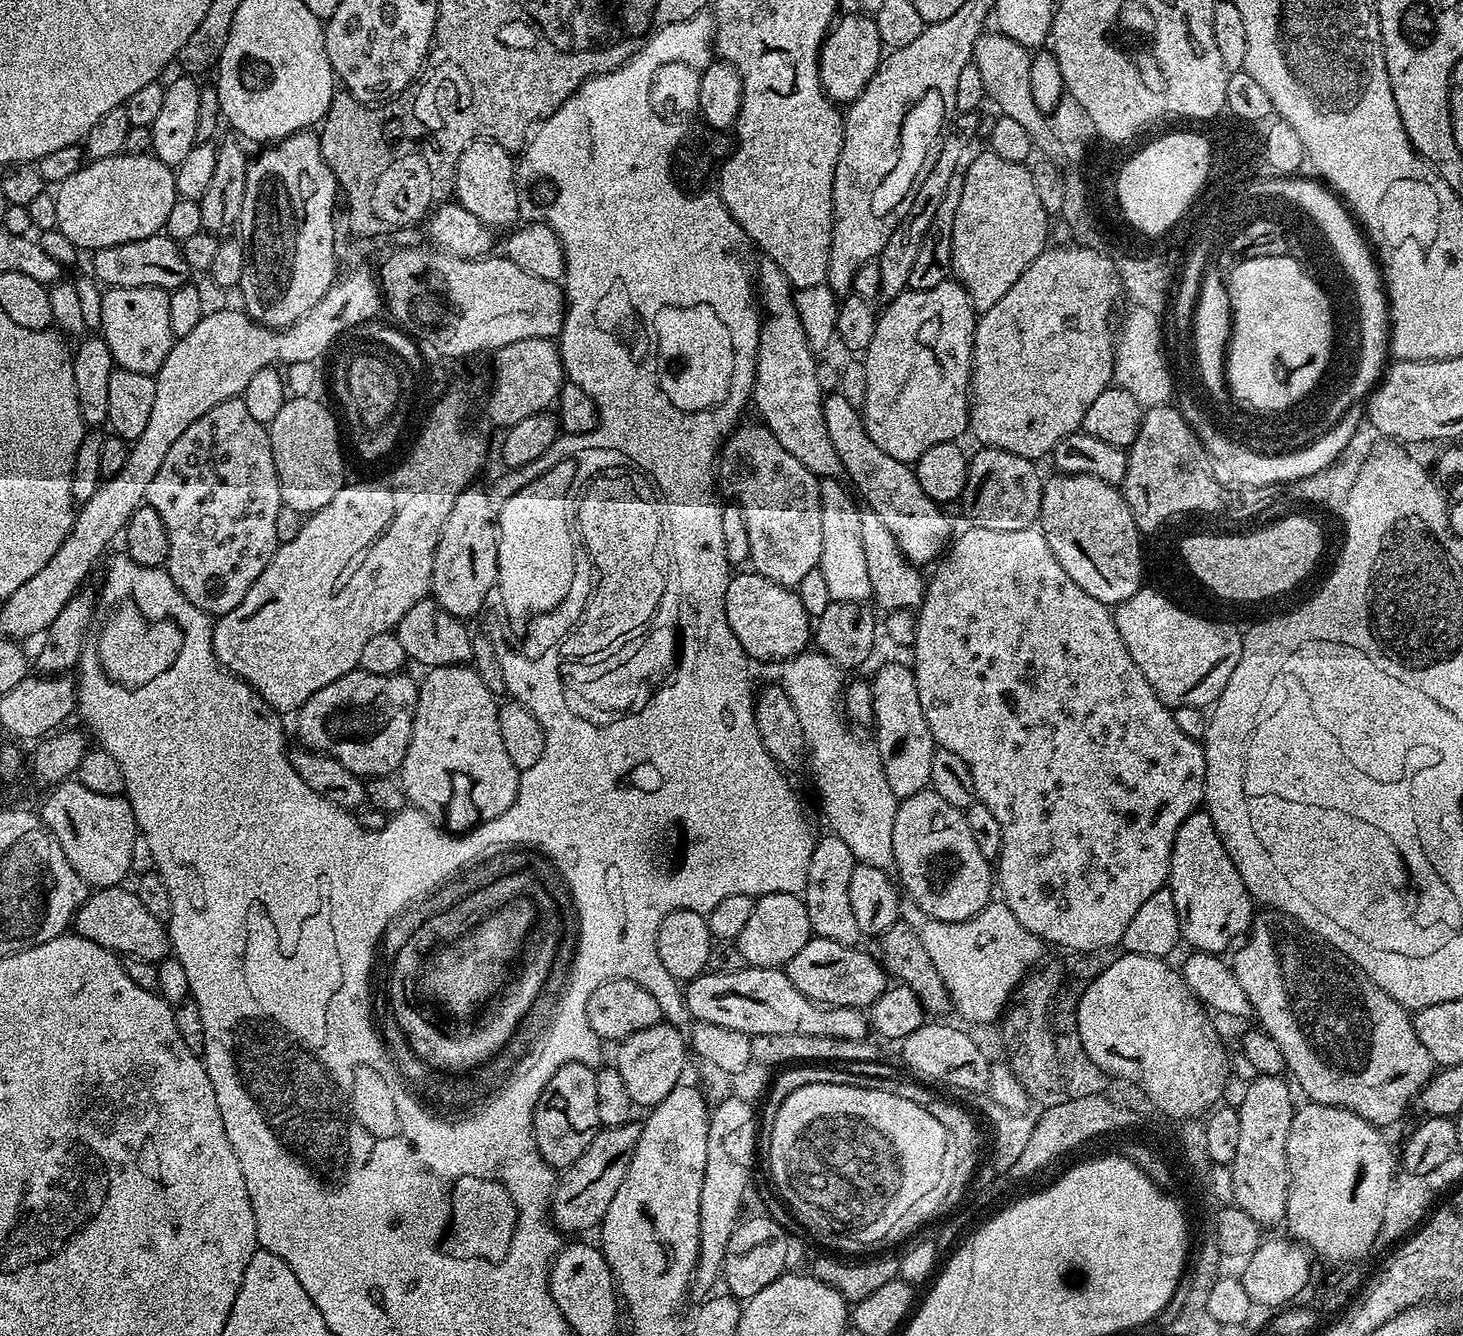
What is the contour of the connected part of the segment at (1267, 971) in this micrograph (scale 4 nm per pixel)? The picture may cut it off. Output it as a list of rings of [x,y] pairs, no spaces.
[[[1260,911],[1253,915],[1246,939],[1231,953],[1230,967],[1242,990],[1246,990],[1246,998],[1250,998],[1255,1019],[1260,1019],[1259,1027],[1282,1049],[1291,1079],[1300,1083],[1311,1103],[1345,1108],[1377,1126],[1402,1119],[1408,1103],[1419,1097],[1434,1075],[1430,1054],[1414,1034],[1409,1009],[1394,1002],[1337,948],[1329,948],[1285,912]]]

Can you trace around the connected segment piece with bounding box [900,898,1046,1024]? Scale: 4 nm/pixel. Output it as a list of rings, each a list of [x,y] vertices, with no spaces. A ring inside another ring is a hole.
[[[904,898],[900,902],[900,920],[909,924],[914,934],[918,934],[918,942],[922,942],[926,954],[930,954],[930,962],[934,962],[938,974],[942,974],[951,1007],[956,1007],[957,1014],[972,1024],[992,1024],[996,1019],[997,1023],[1005,1015],[1016,989],[1023,984],[1025,976],[1041,963],[1040,955],[1046,951],[1044,941],[1030,934],[1030,930],[1014,918],[1010,906],[1000,898],[993,899],[968,920],[953,924],[930,918],[913,900]]]

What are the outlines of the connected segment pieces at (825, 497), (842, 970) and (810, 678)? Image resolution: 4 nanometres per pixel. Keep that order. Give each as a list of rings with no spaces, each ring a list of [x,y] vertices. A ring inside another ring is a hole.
[[[836,478],[820,480],[820,505],[822,506],[822,554],[818,576],[824,579],[829,601],[872,600],[870,574],[866,570],[866,553],[862,551],[862,511],[857,497]]]
[[[816,936],[790,958],[786,971],[790,982],[806,998],[815,1004],[827,1004],[830,1008],[867,1009],[890,986],[890,977],[884,971],[884,965],[875,955],[859,952],[856,946],[842,946],[826,938]]]
[[[805,650],[791,656],[783,661],[781,668],[784,669],[780,672],[778,683],[786,690],[794,711],[798,713],[798,722],[802,722],[806,756],[810,764],[812,760],[812,780],[816,783],[831,833],[842,838],[857,863],[889,869],[893,865],[894,819],[899,800],[886,783],[886,774],[882,770],[875,743],[871,739],[863,740],[842,711],[842,697],[846,687],[845,669],[840,668],[819,650]]]

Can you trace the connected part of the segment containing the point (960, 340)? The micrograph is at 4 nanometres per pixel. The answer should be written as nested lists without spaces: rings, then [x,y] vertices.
[[[952,278],[942,281],[938,286],[930,286],[930,290],[918,290],[917,288],[905,290],[894,299],[887,301],[883,307],[885,307],[884,312],[882,308],[876,318],[874,342],[870,342],[868,351],[863,353],[862,356],[866,368],[866,398],[862,415],[866,426],[866,434],[870,434],[874,446],[878,446],[878,450],[886,450],[886,454],[890,454],[890,458],[911,465],[922,454],[926,454],[926,450],[930,450],[930,446],[938,446],[947,440],[959,441],[961,439],[959,436],[963,432],[967,433],[969,431],[968,405],[972,387],[972,343],[976,333],[978,313],[976,307],[972,304],[972,299],[968,296],[968,292]]]

